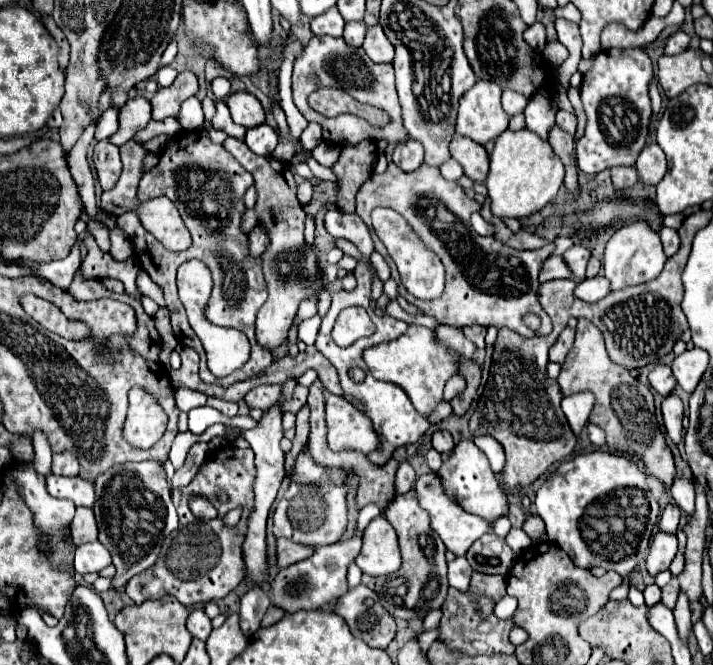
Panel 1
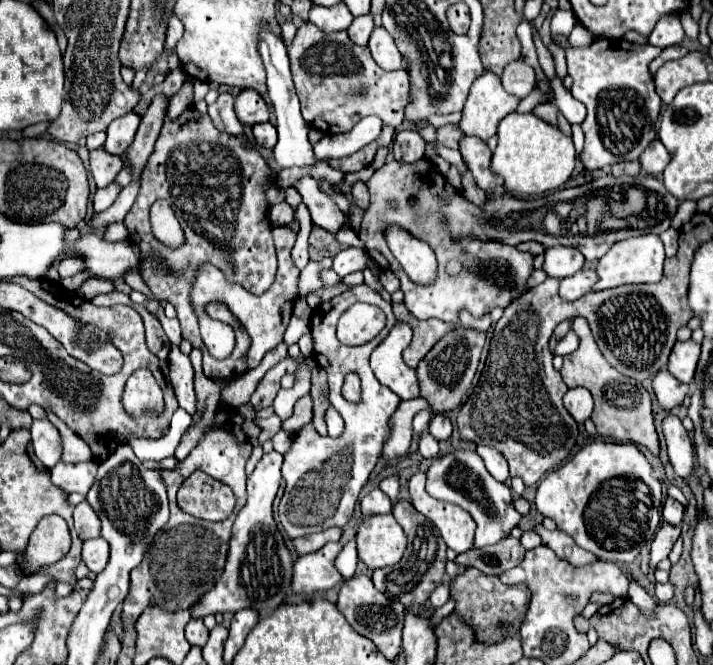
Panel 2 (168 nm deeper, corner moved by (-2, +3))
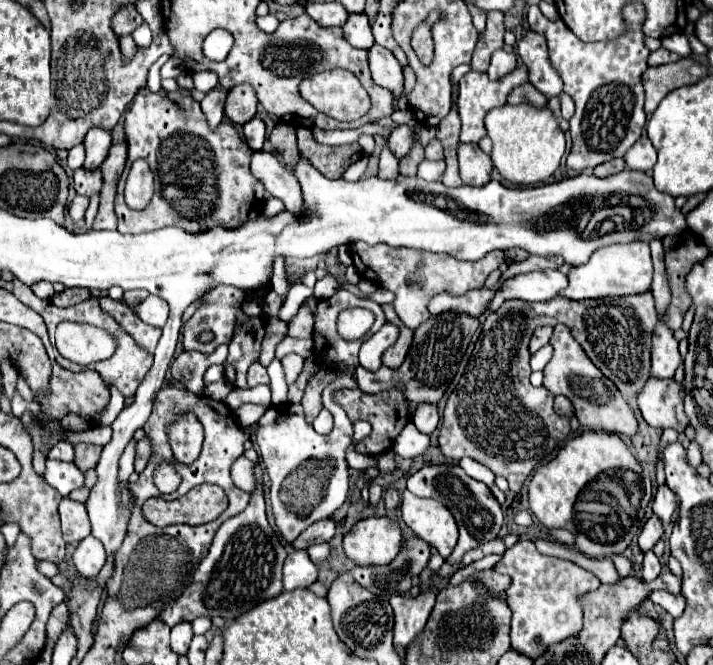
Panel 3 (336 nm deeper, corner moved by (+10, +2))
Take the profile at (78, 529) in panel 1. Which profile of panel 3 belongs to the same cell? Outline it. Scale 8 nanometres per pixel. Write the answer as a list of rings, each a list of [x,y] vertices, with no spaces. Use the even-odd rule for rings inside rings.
[[[62,498],[58,510],[62,520],[62,534],[68,544],[80,542],[90,534],[90,520],[84,504],[74,502],[70,498]]]

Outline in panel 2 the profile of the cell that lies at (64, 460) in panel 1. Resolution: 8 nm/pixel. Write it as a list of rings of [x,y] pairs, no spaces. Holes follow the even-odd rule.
[[[48,411],[48,417],[54,423],[54,427],[60,431],[60,439],[62,439],[62,457],[60,457],[60,461],[62,463],[84,463],[84,461],[90,461],[92,459],[90,447],[72,429],[68,429],[58,417],[54,417],[50,411]]]

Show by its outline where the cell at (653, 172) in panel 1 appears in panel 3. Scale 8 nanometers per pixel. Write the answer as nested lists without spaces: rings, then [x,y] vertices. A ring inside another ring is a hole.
[[[642,136],[626,154],[624,154],[626,166],[630,170],[640,170],[640,172],[650,172],[652,166],[656,164],[656,148],[652,146],[652,142]]]

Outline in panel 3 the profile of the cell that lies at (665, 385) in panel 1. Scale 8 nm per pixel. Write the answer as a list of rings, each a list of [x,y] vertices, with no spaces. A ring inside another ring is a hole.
[[[648,378],[644,390],[638,394],[638,408],[652,428],[674,428],[680,434],[690,424],[684,414],[682,384],[674,378]]]

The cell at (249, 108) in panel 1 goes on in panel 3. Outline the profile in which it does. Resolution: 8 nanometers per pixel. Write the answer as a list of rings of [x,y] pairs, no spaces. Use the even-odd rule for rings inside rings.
[[[242,84],[242,86],[234,86],[228,92],[224,114],[232,124],[246,124],[254,118],[256,106],[258,106],[258,100],[256,100],[256,94],[252,92],[252,86]]]

